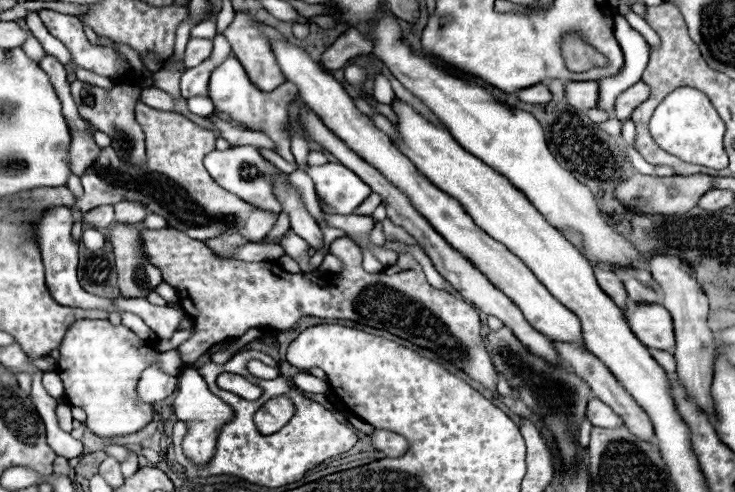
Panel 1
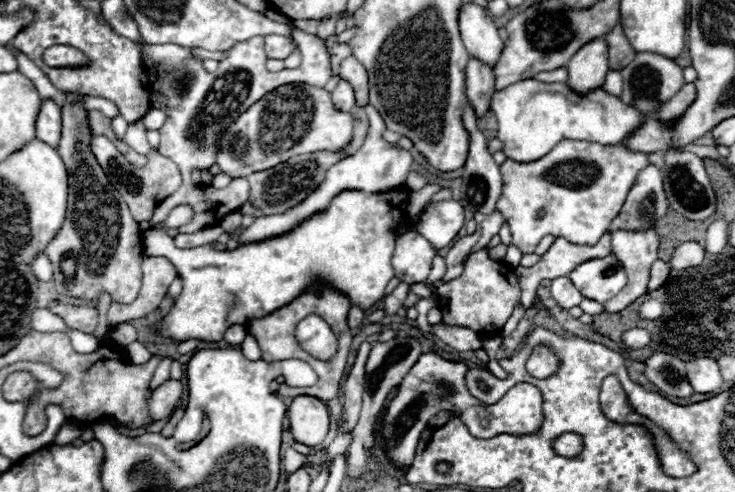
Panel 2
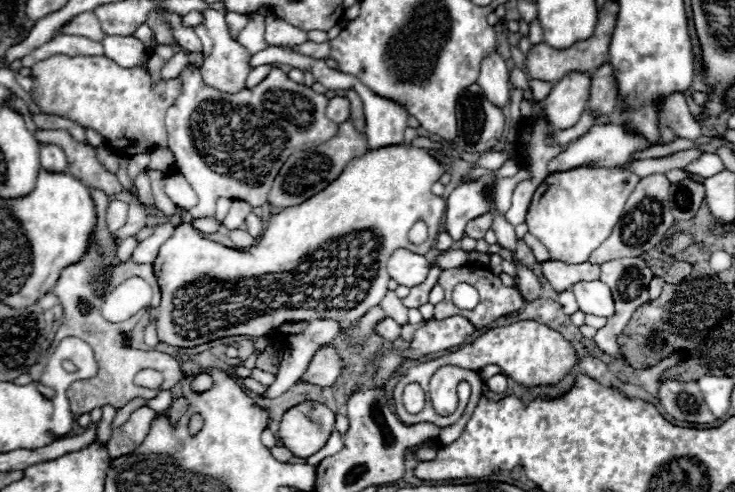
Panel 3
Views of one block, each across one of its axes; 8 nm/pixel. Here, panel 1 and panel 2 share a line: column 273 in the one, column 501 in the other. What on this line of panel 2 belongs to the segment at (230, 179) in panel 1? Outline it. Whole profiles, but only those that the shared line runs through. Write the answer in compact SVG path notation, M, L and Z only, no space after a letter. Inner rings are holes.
M562 140L558 146L554 146L554 150L550 150L550 154L540 160L514 162L506 158L506 162L500 164L502 194L496 208L506 218L512 232L512 244L520 248L522 254L534 254L538 242L546 234L556 238L564 237L574 244L592 244L598 242L598 238L608 230L610 222L618 216L638 170L646 168L648 164L650 162L644 152L632 152L624 146L602 146L598 142L586 140Z

